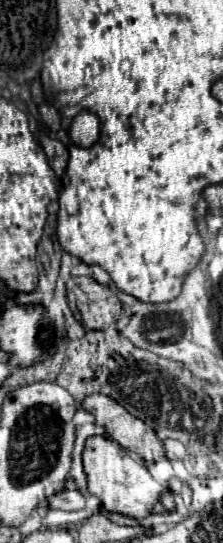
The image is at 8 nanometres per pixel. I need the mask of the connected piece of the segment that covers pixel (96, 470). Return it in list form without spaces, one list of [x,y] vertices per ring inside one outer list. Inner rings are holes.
[[[103,436],[89,438],[89,442],[85,444],[83,466],[89,482],[89,492],[103,502],[103,508],[107,512],[119,512],[123,516],[143,520],[151,514],[153,506],[161,500],[165,492],[165,488],[151,478],[149,470],[137,458],[133,458],[125,450],[119,450],[111,440]]]

